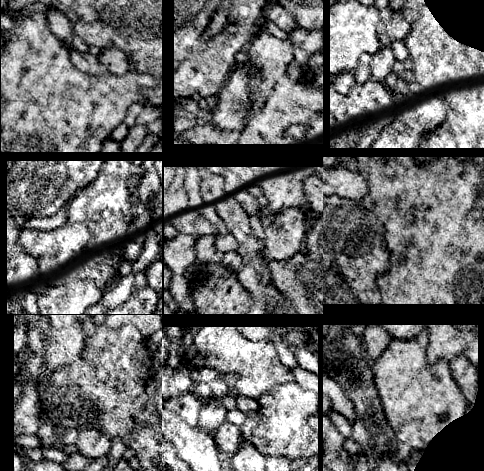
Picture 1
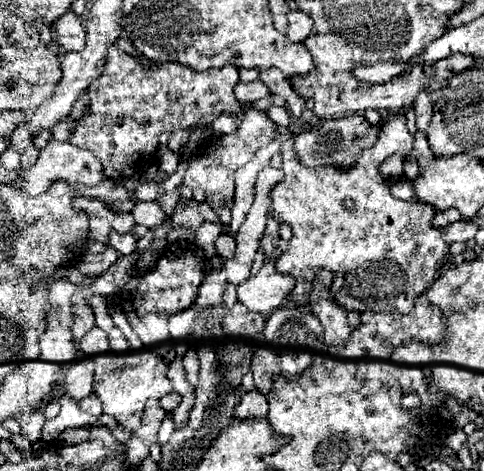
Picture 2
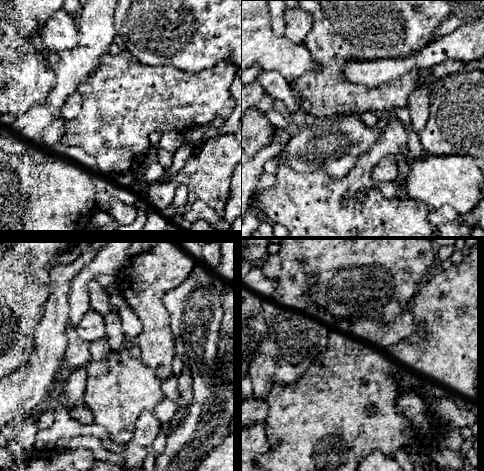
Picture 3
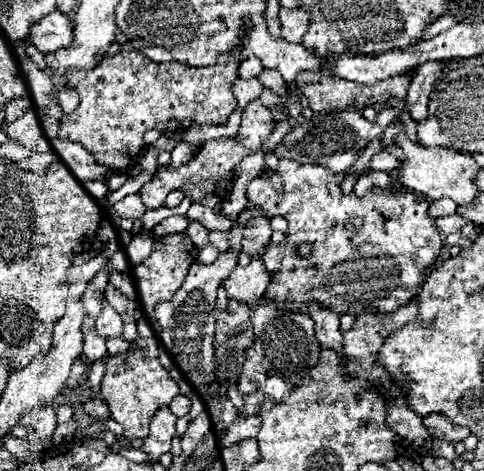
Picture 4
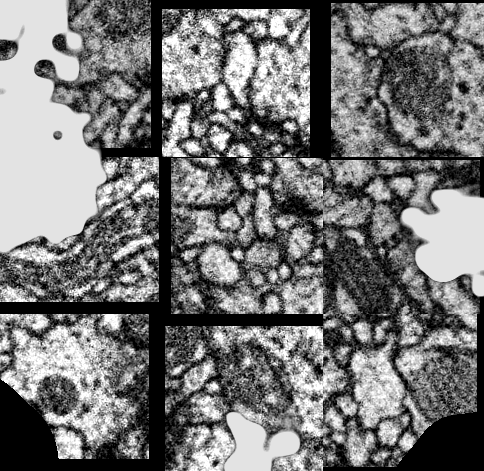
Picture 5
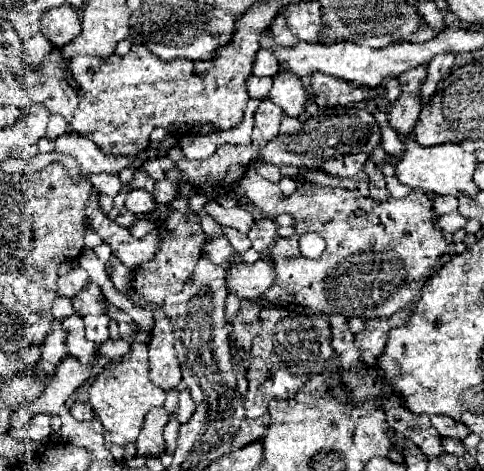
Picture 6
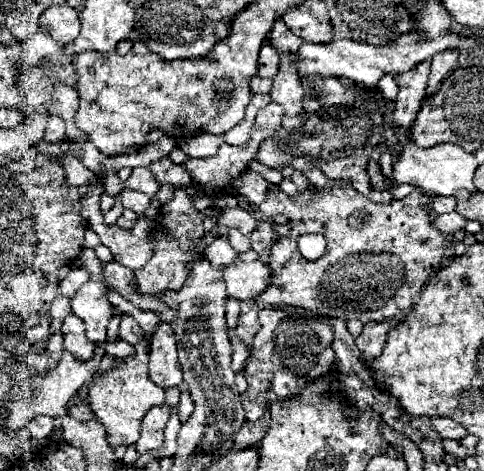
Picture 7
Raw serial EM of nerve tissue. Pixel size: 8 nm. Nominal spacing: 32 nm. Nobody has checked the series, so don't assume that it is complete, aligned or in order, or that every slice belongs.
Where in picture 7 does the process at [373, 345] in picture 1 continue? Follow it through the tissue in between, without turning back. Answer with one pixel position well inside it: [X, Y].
[252, 433]

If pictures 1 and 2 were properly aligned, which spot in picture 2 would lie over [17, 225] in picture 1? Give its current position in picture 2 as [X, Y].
[116, 33]

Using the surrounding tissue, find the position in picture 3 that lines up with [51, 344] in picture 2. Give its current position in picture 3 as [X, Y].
[45, 334]

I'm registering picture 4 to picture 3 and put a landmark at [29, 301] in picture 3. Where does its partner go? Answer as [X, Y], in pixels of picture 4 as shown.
[46, 298]

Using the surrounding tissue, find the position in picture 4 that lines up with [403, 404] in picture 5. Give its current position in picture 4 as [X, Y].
[464, 154]

